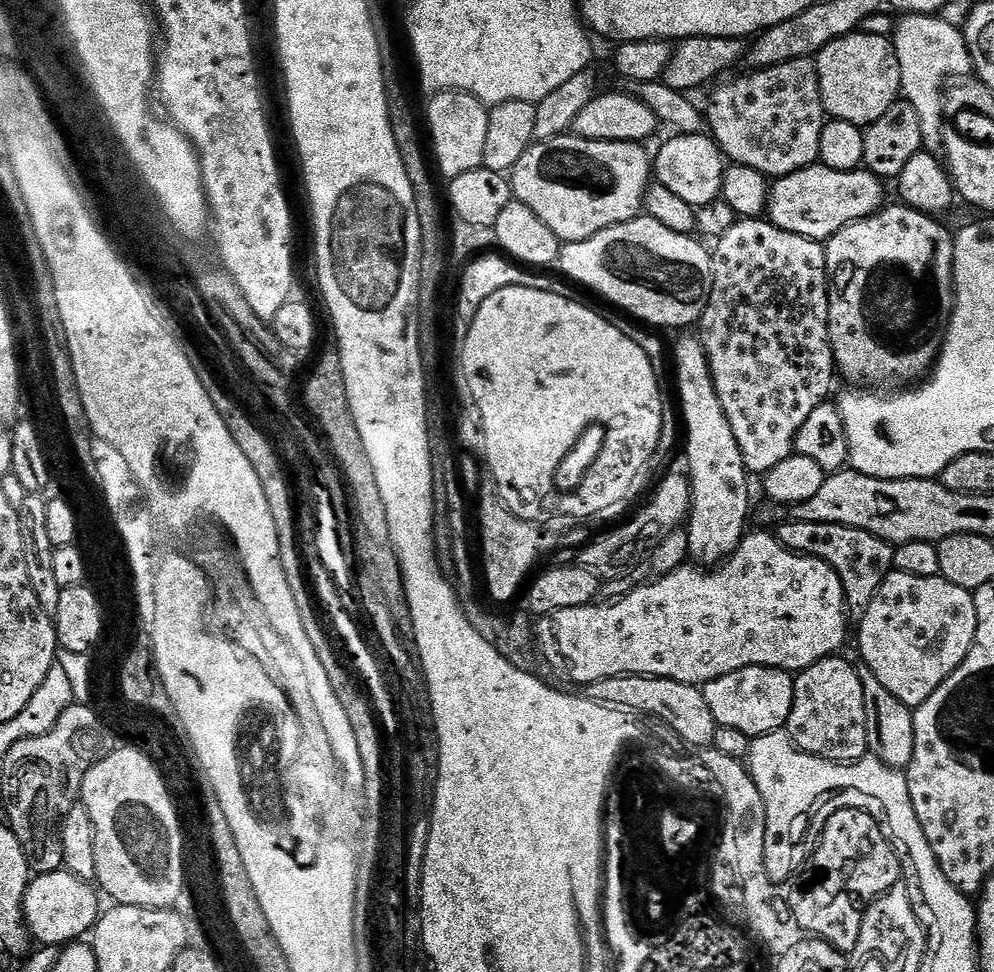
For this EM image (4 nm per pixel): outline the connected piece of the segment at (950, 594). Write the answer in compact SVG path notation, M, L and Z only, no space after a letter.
M891 571L882 582L878 594L874 594L874 602L863 609L860 620L860 656L863 667L869 668L907 708L917 709L953 670L966 658L978 630L978 614L974 606L973 593L962 590L962 586L954 586L954 582L945 580L943 576L934 578L918 578L918 574Z

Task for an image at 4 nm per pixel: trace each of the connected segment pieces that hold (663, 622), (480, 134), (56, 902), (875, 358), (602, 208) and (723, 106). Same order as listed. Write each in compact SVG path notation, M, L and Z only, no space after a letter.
M749 531L744 540L737 546L734 554L715 570L709 570L704 566L685 566L676 572L671 572L668 576L653 579L651 582L653 584L648 584L645 588L634 589L625 600L620 600L617 604L593 602L566 610L558 610L548 616L539 617L535 630L538 637L538 648L543 659L545 656L558 671L565 672L574 683L580 684L579 686L587 686L615 676L655 676L658 679L670 679L682 684L703 686L722 674L734 674L734 670L742 670L746 666L781 668L784 672L799 674L802 670L814 666L814 662L824 660L827 656L837 655L841 651L839 648L848 640L850 609L844 593L842 578L838 578L838 574L825 560L818 556L806 556L799 552L793 552L771 531Z
M438 92L429 100L432 101L428 104L426 132L427 135L428 132L432 135L430 152L438 172L440 167L441 174L445 178L451 178L466 174L466 170L481 167L486 154L486 130L490 127L489 109L486 105L465 92Z
M67 870L41 872L31 877L24 899L24 921L37 945L67 946L87 937L102 915L102 896L89 881Z
M885 206L875 212L870 218L854 222L838 234L834 234L826 241L828 254L828 274L830 287L828 289L828 313L830 314L830 338L832 339L832 353L836 359L836 367L841 377L845 376L852 386L884 386L887 380L908 380L904 382L920 382L931 373L936 359L940 357L940 348L944 345L945 325L952 316L952 307L956 301L956 294L952 280L952 263L954 262L954 236L947 232L939 223L926 212L919 212L907 206L891 208Z
M575 134L559 136L553 140L541 140L533 144L522 158L518 158L518 166L514 166L510 173L512 194L520 200L554 234L562 241L569 244L582 242L594 234L616 224L625 224L641 215L645 207L645 197L654 180L654 160L643 143L631 144L630 142L602 142L601 140L587 140Z
M815 59L786 62L782 66L761 68L751 74L753 76L744 76L729 84L721 83L721 88L713 94L712 101L706 107L706 128L717 147L732 164L750 166L750 170L758 170L769 178L789 176L817 163L820 159L826 113Z

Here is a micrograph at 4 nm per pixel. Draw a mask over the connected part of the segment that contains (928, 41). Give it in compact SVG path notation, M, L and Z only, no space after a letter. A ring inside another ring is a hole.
M943 15L902 16L895 25L894 43L898 54L898 66L902 70L903 99L914 106L922 122L923 151L940 154L944 151L946 127L946 89L950 82L973 75L972 55L964 33L950 26ZM945 120L945 121L944 121Z

